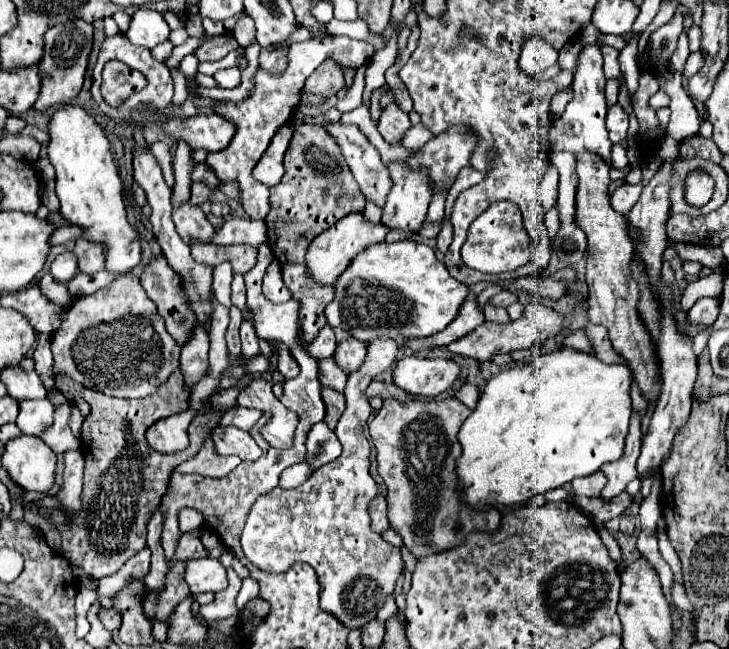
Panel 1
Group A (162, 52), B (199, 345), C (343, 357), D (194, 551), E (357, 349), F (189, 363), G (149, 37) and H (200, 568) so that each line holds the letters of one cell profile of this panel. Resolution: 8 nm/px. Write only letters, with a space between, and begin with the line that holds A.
A
B F
C E
D
G
H

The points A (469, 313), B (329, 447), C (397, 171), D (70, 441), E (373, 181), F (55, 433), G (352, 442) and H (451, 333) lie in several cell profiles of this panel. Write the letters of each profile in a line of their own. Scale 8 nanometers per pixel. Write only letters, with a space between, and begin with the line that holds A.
A H
B
C
D F
E
G

